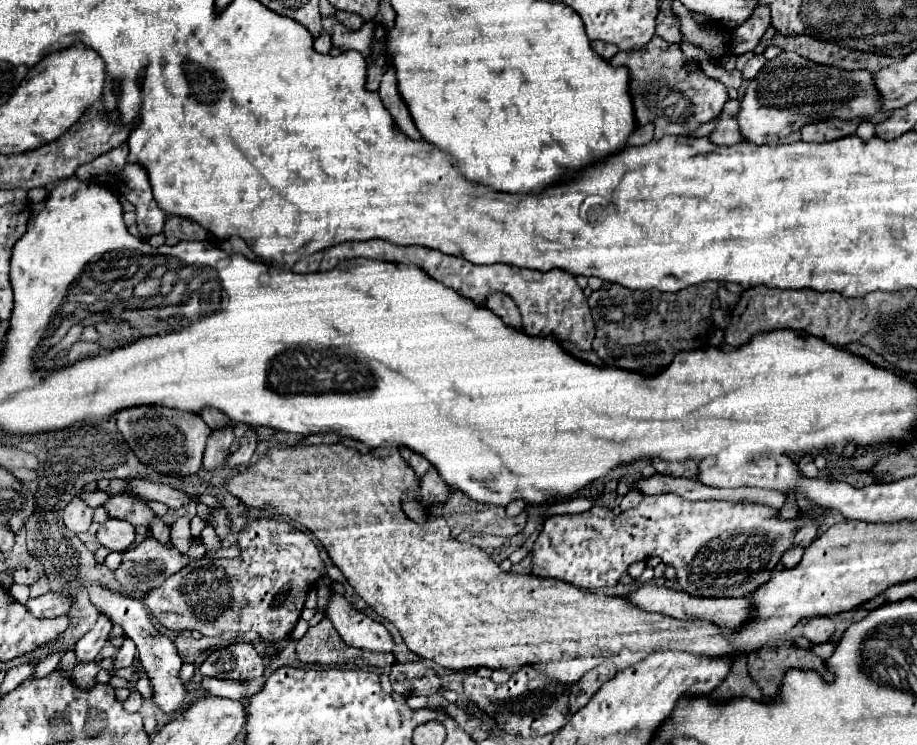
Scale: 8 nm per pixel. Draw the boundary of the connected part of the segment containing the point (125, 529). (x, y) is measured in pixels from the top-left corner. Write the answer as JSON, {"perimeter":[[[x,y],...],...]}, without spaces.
{"perimeter":[[[108,519],[104,525],[100,525],[96,539],[110,551],[122,553],[134,541],[134,525],[122,521],[122,519]]]}

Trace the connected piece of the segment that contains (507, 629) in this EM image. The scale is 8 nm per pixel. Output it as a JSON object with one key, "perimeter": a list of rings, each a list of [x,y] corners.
{"perimeter":[[[278,445],[274,449],[268,451],[268,455],[260,457],[260,461],[252,467],[248,467],[246,471],[240,471],[238,475],[230,477],[226,481],[226,489],[236,495],[246,507],[260,507],[266,509],[270,515],[280,515],[280,517],[288,517],[296,523],[300,523],[302,527],[306,527],[308,531],[316,533],[318,541],[324,545],[324,549],[328,551],[330,559],[334,561],[334,565],[344,573],[344,577],[348,579],[348,583],[358,591],[358,595],[382,617],[386,617],[390,623],[394,623],[398,627],[398,631],[404,637],[404,643],[410,651],[414,651],[418,657],[424,659],[432,659],[438,665],[442,665],[444,669],[450,671],[462,671],[462,669],[476,669],[476,667],[492,667],[492,669],[516,669],[518,665],[526,665],[526,663],[544,663],[546,665],[546,675],[552,677],[552,681],[562,681],[562,683],[574,683],[578,681],[586,671],[590,671],[592,667],[596,667],[604,657],[612,657],[616,663],[616,669],[622,671],[634,663],[638,663],[640,659],[644,659],[648,653],[658,651],[658,649],[680,649],[680,651],[690,651],[690,653],[702,653],[702,655],[714,655],[714,653],[730,653],[730,643],[726,641],[726,637],[722,635],[722,629],[718,625],[712,625],[708,621],[678,621],[674,617],[666,617],[662,613],[650,613],[644,611],[636,605],[632,605],[626,597],[608,597],[608,595],[598,595],[598,593],[588,593],[582,591],[574,585],[562,583],[562,581],[546,581],[534,575],[514,575],[514,573],[506,573],[502,571],[486,551],[482,551],[476,545],[470,543],[460,543],[456,539],[452,539],[450,535],[450,527],[446,525],[446,521],[442,517],[434,517],[434,515],[426,515],[426,519],[422,523],[416,523],[412,519],[406,517],[404,509],[402,509],[402,493],[418,493],[420,489],[420,479],[414,475],[414,471],[410,469],[410,465],[400,457],[398,447],[380,447],[372,453],[358,453],[352,447],[344,447],[344,445],[308,445],[308,447],[288,447],[288,445]]]}

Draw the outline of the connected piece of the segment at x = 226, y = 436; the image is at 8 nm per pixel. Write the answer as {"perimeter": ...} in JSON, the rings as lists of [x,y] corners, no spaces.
{"perimeter":[[[232,427],[216,429],[216,431],[210,435],[210,441],[208,441],[206,453],[204,453],[204,469],[206,469],[206,471],[214,471],[214,469],[224,467],[224,461],[226,461],[226,457],[230,455],[230,445],[232,445],[232,441],[234,441]]]}

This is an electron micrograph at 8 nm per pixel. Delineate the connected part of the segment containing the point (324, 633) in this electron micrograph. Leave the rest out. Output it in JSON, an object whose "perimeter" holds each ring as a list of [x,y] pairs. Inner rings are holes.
{"perimeter":[[[324,617],[318,625],[310,627],[306,635],[296,643],[296,653],[302,663],[318,665],[360,665],[370,669],[388,669],[394,665],[392,653],[374,653],[348,647],[338,637],[330,619]]]}

